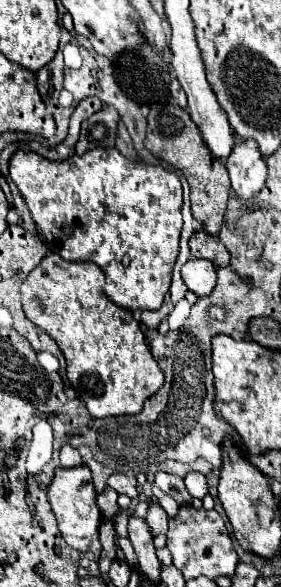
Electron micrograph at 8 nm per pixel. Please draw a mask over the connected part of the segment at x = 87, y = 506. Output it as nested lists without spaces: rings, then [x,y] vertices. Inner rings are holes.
[[[79,465],[73,469],[57,469],[55,471],[55,479],[49,487],[49,503],[51,509],[57,517],[59,529],[63,539],[67,541],[69,547],[81,551],[81,553],[93,553],[95,561],[99,559],[99,551],[101,551],[101,543],[99,543],[99,525],[101,525],[101,511],[97,507],[97,491],[93,487],[91,481],[91,469],[87,465]]]

